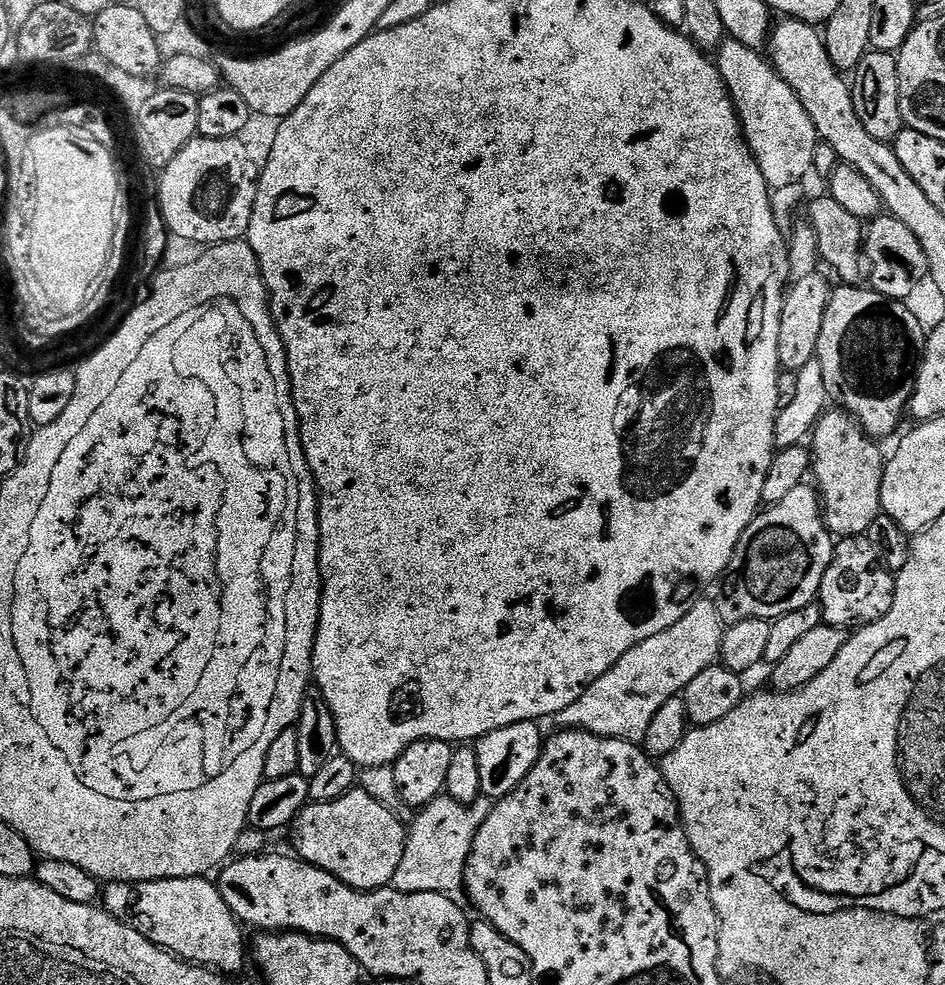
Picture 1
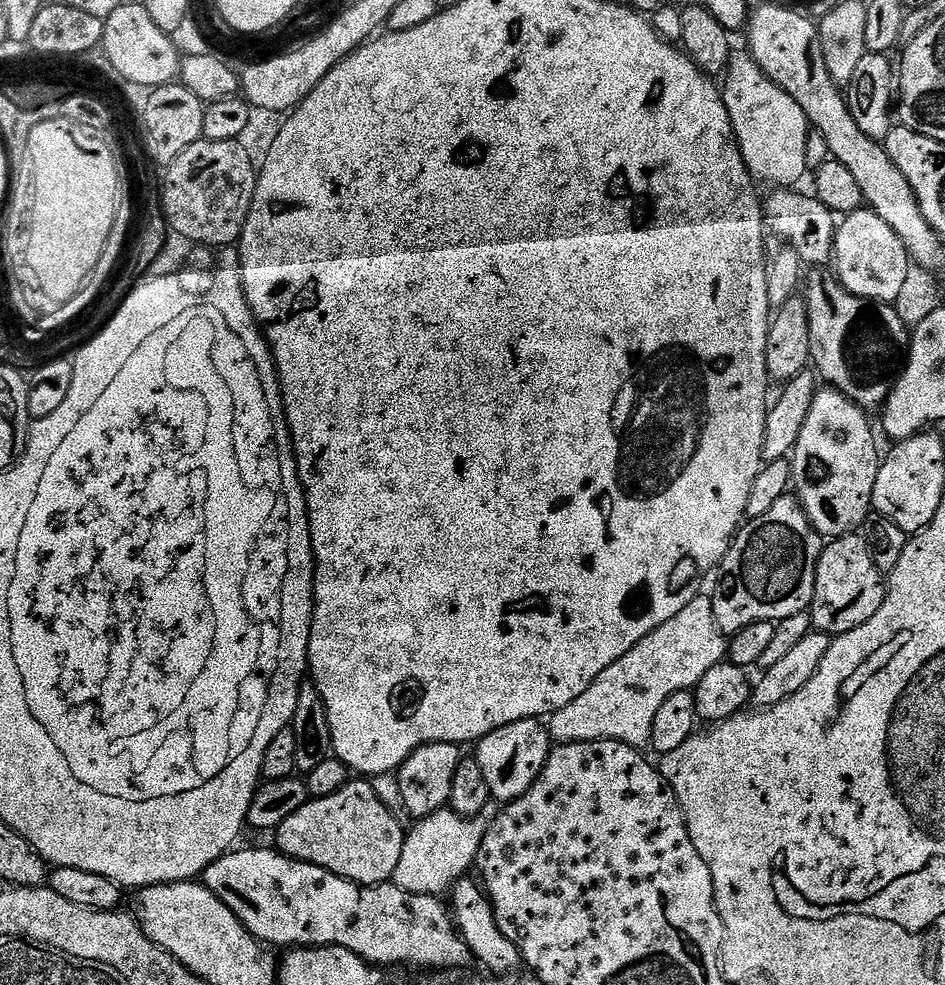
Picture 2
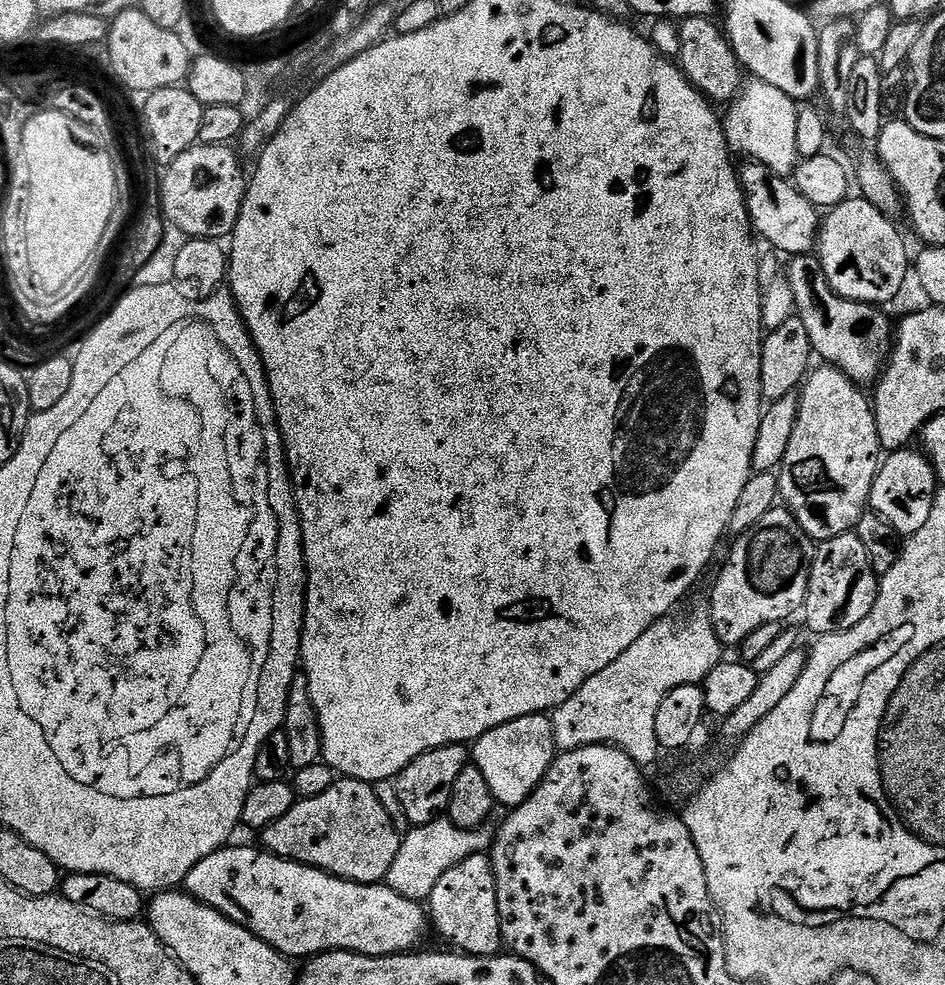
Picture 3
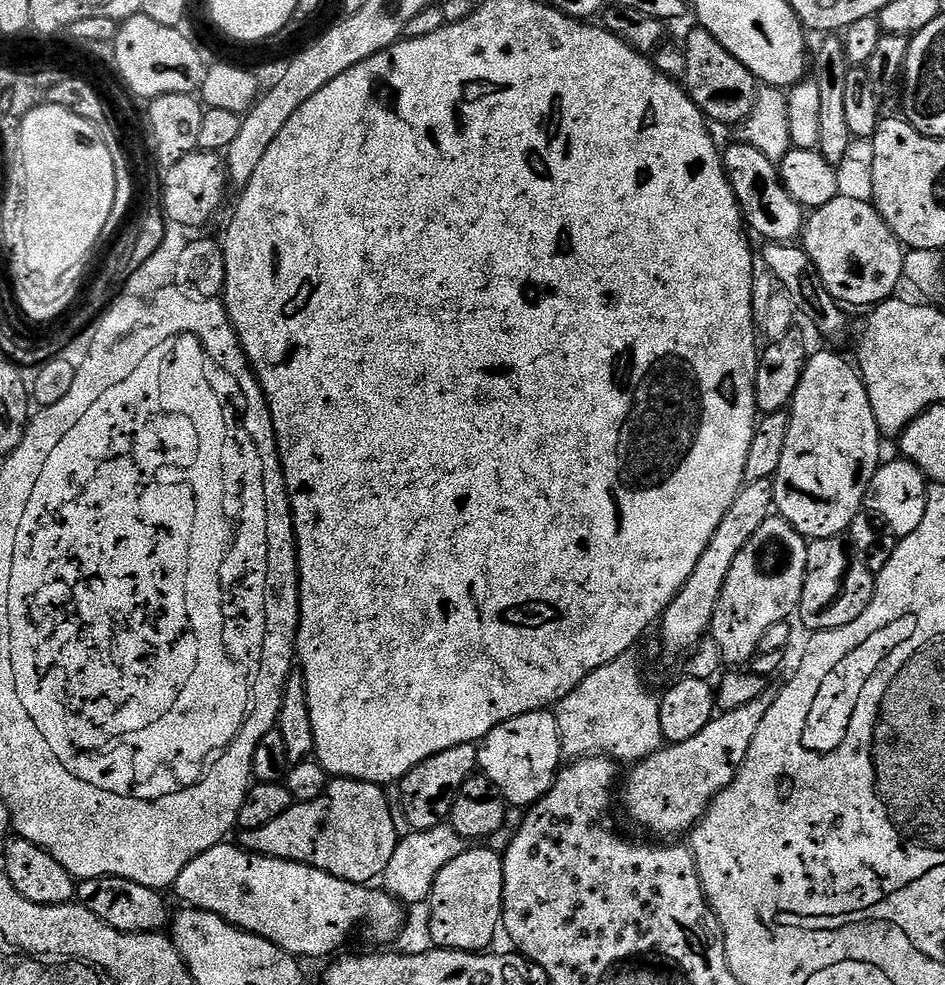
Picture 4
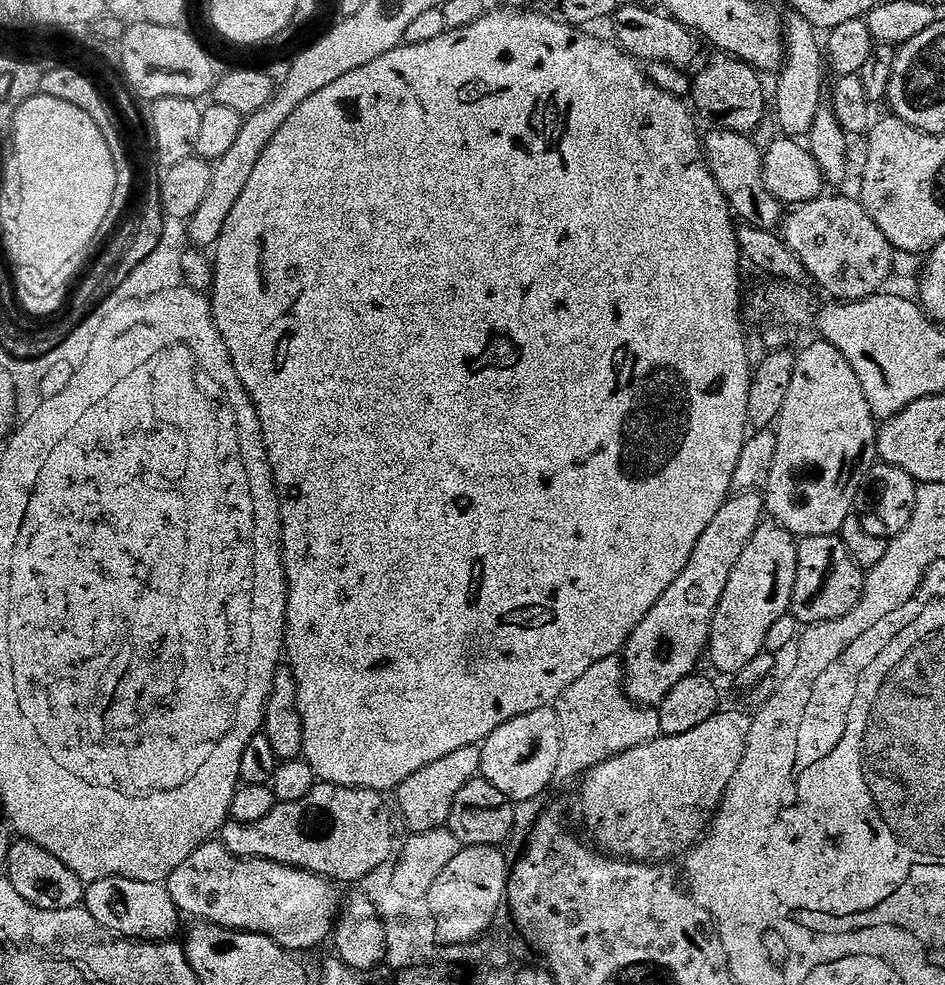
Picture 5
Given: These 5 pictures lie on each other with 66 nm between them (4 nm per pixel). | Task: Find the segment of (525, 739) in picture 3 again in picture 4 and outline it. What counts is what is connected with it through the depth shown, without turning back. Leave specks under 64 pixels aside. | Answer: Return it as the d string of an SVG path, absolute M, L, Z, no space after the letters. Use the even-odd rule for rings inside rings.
M555 711L531 712L522 714L518 718L510 718L510 722L502 722L490 734L485 736L478 744L478 768L487 780L492 783L505 800L514 808L527 809L538 803L553 782L556 781L556 773L562 767L562 753L560 750L560 735L558 734L558 722Z

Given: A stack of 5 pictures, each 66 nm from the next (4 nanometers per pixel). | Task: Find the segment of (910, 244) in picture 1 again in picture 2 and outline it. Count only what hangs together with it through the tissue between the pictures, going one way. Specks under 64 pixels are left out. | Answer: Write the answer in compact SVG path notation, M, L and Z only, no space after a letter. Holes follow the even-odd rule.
M862 206L857 212L847 213L839 221L836 230L834 275L850 294L863 300L894 302L902 292L909 267L908 247L871 208Z

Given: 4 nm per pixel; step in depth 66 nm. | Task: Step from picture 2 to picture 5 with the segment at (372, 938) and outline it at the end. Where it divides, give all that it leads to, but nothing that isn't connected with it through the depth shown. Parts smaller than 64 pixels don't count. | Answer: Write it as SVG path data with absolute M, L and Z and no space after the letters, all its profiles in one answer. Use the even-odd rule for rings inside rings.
M206 842L198 850L194 850L194 854L190 854L190 858L186 858L186 862L176 868L174 883L176 906L185 917L197 916L195 919L200 922L235 928L238 932L269 936L278 946L293 954L308 952L327 940L329 943L341 917L341 889L333 881L323 876L313 876L311 872L304 872L301 868L275 864L272 860L249 860L233 856L219 842Z

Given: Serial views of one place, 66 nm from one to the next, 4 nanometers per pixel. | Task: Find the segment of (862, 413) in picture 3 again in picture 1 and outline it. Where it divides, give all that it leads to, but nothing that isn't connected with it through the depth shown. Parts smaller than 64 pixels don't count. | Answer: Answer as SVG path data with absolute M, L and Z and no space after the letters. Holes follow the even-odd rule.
M843 410L825 411L816 423L810 437L810 451L812 453L811 475L816 475L815 483L818 485L820 502L824 509L824 521L828 531L833 537L863 536L867 533L870 522L882 515L880 499L882 498L882 478L886 463L885 453L880 453L880 448L875 439L864 431L857 420Z

